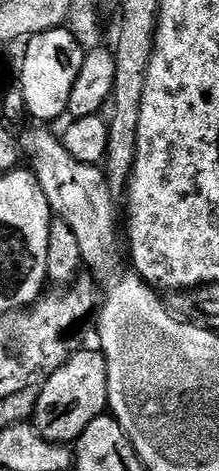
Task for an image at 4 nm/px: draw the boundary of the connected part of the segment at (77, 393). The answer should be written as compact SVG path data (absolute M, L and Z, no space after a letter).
M78 349L51 377L45 379L43 390L46 390L46 394L41 394L37 398L35 425L50 442L76 443L87 424L106 413L111 368L108 357L102 351L99 352Z

